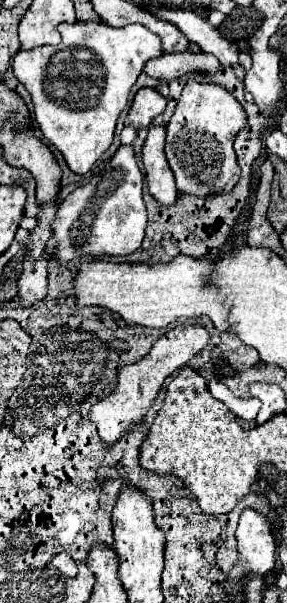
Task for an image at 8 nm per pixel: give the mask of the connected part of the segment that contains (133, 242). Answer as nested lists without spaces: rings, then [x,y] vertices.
[[[122,144],[108,166],[100,172],[100,182],[92,178],[90,184],[68,194],[66,202],[62,200],[52,224],[54,238],[48,242],[48,250],[62,264],[74,262],[76,258],[126,256],[140,248],[146,220],[146,206],[142,202],[142,172],[132,144]]]

